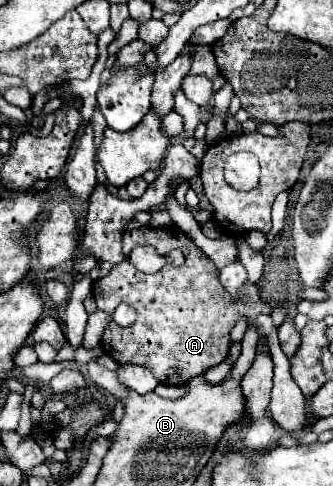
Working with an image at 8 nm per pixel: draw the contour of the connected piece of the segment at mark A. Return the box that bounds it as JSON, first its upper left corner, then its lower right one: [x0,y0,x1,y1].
[93,225,263,385]

